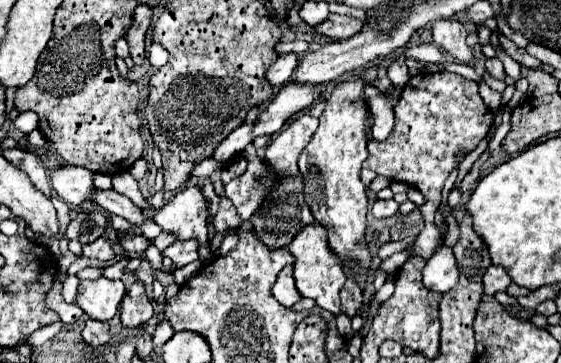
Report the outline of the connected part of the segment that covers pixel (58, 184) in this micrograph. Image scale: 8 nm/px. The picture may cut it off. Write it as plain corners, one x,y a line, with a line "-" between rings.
63,164
51,170
51,184
61,200
81,206
93,192
93,172
81,166

